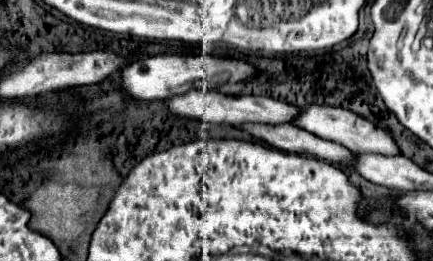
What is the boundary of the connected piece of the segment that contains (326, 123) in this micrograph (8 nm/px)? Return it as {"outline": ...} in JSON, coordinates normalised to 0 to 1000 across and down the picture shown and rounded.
{"outline":[[[711,402],[702,418],[688,425],[688,441],[670,464],[674,479],[707,494],[744,533],[771,540],[794,556],[808,579],[836,579],[836,586],[882,586],[882,594],[910,594],[919,586],[919,563],[910,548],[910,533],[878,487],[859,479],[850,456],[822,441],[818,425],[790,418],[790,410],[762,410],[762,402]]]}

